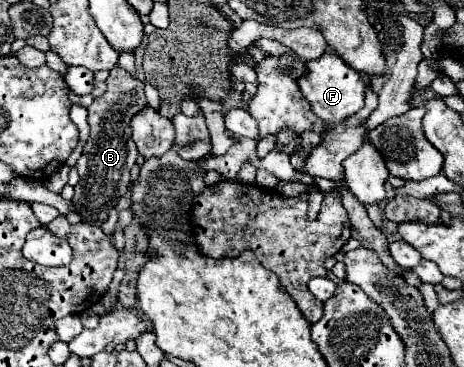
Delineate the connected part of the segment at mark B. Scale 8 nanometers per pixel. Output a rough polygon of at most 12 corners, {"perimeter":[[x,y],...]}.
{"perimeter":[[120,65],[88,107],[72,205],[104,223],[138,149],[130,119],[144,83]]}

